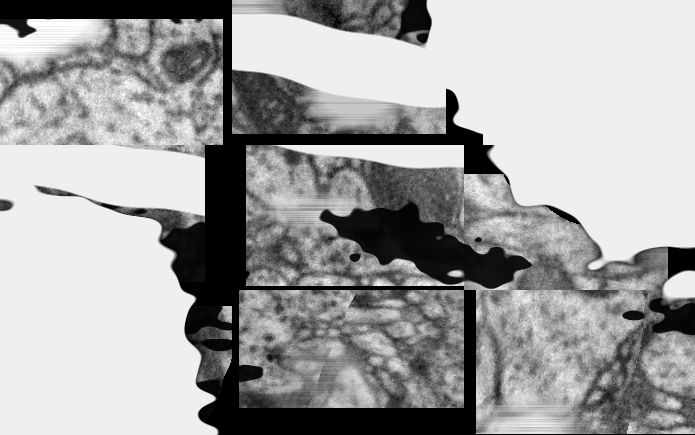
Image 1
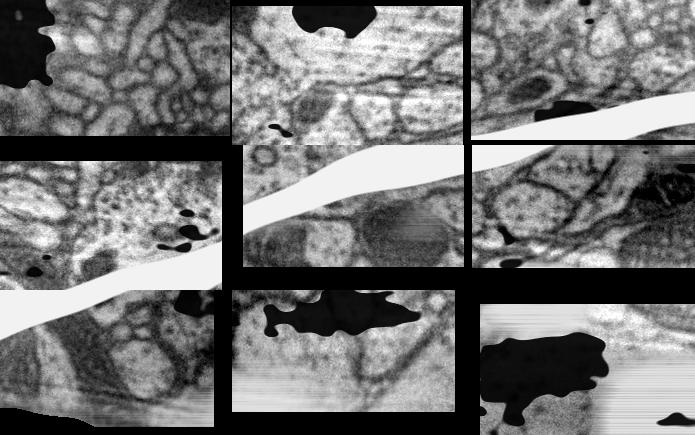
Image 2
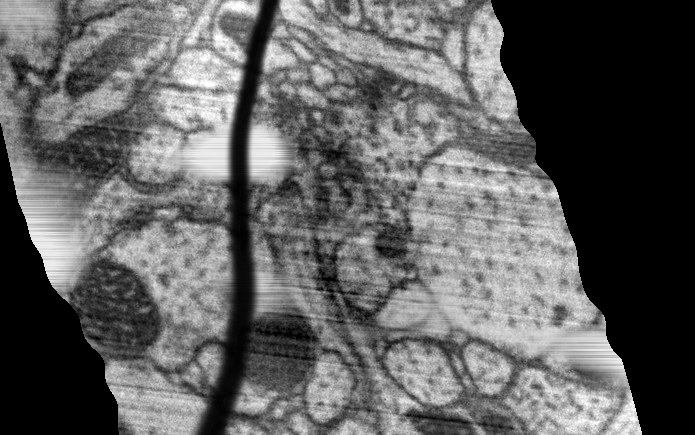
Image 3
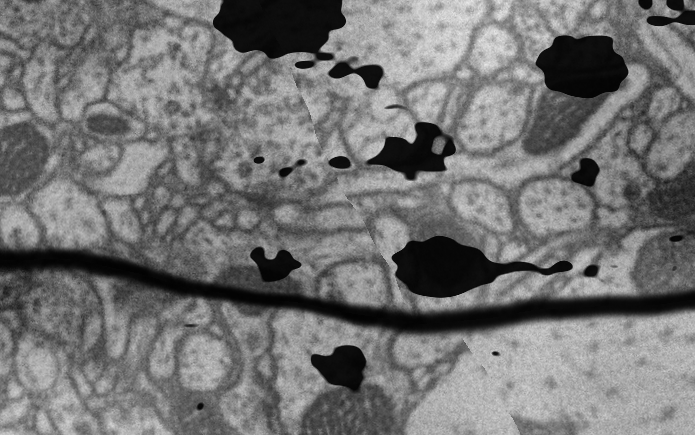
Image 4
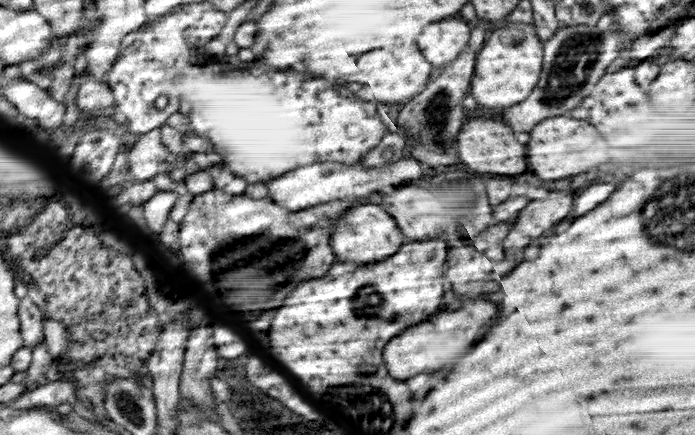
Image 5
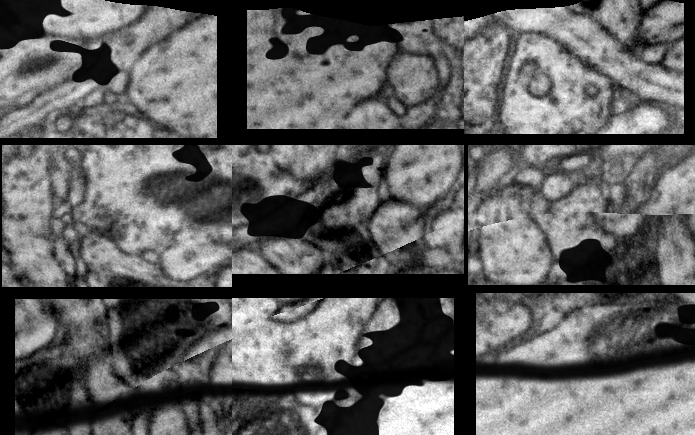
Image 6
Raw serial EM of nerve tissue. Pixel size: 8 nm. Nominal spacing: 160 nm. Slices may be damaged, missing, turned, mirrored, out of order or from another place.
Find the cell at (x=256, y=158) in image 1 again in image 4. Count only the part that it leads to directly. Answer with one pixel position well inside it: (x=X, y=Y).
(x=549, y=207)

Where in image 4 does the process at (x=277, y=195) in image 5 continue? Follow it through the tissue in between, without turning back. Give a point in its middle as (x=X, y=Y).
(x=567, y=115)

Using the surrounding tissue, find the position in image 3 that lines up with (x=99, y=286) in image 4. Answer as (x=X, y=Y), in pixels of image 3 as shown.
(x=188, y=21)

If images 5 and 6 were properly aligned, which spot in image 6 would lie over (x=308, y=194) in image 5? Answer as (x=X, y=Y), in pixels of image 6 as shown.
(x=208, y=259)

